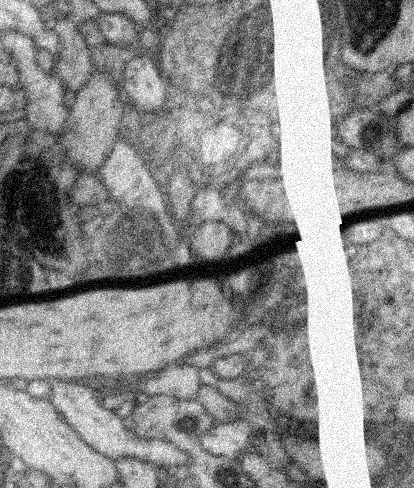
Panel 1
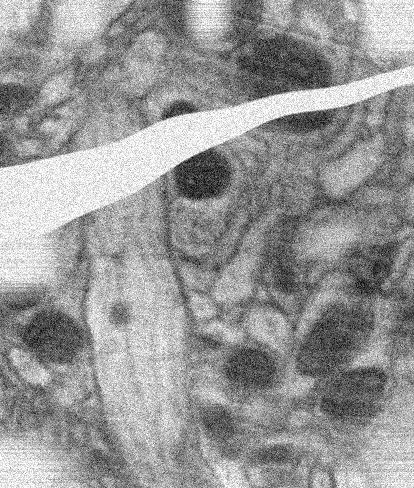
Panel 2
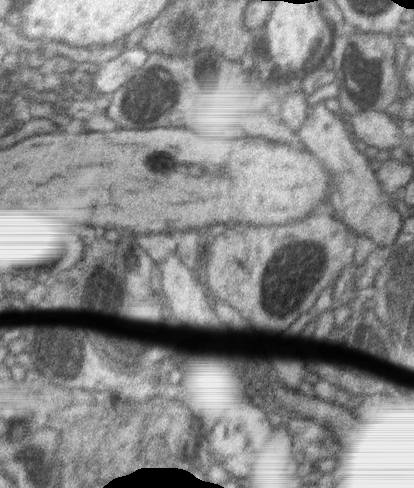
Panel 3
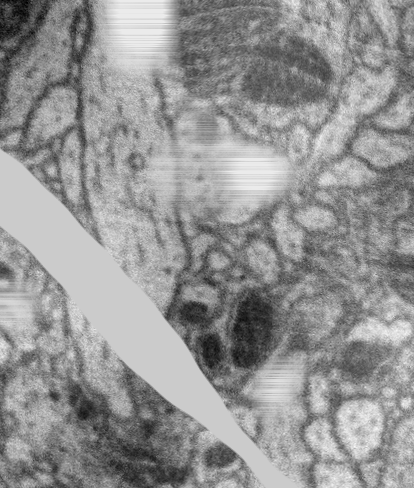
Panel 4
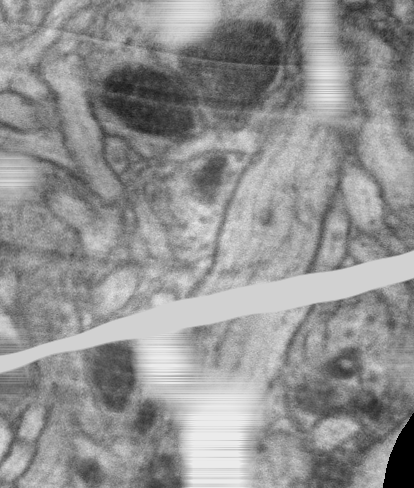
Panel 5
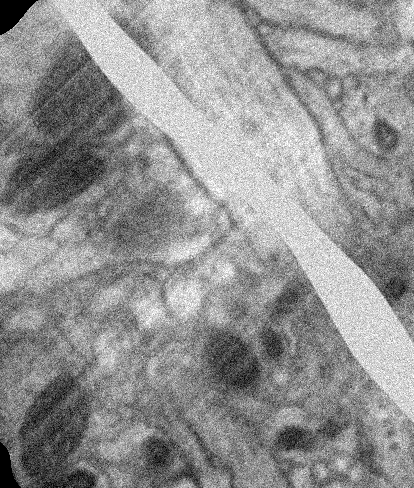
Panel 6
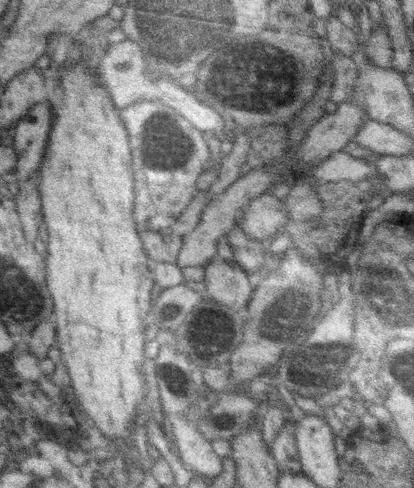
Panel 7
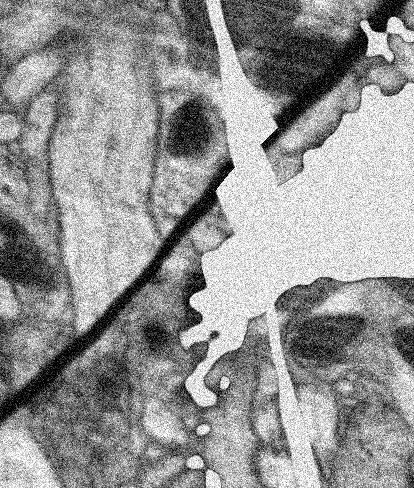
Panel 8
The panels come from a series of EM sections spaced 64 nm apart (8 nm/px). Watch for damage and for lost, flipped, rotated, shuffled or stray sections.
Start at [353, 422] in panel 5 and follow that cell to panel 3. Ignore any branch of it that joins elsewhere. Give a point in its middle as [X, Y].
[111, 76]

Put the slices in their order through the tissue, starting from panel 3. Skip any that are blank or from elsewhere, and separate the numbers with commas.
3, 2, 7, 8, 5, 4, 6, 1

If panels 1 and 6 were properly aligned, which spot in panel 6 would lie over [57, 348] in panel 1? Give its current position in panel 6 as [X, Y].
[248, 69]

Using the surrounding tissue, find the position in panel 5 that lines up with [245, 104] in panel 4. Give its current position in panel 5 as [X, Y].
[186, 148]

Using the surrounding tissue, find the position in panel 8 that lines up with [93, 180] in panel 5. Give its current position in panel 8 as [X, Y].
[303, 138]

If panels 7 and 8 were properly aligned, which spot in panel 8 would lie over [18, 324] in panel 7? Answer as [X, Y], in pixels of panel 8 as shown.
[31, 295]

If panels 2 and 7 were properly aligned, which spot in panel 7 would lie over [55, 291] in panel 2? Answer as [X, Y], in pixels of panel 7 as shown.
[15, 248]

